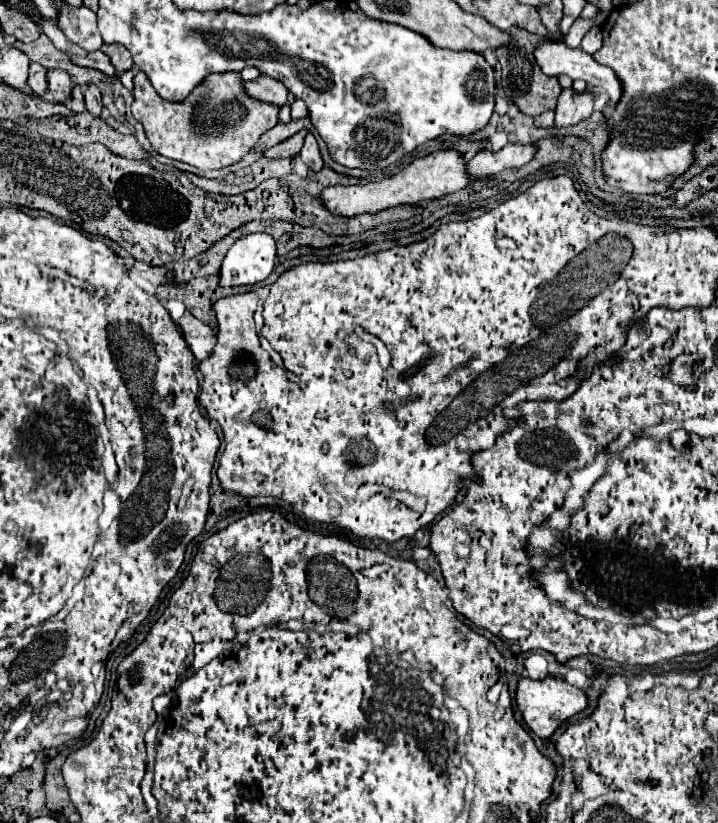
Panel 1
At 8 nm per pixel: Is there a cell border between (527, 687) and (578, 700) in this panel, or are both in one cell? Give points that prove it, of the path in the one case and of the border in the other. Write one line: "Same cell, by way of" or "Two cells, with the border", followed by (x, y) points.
Same cell, by way of (550, 699)

